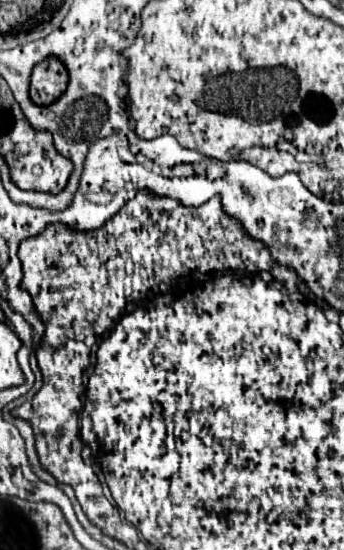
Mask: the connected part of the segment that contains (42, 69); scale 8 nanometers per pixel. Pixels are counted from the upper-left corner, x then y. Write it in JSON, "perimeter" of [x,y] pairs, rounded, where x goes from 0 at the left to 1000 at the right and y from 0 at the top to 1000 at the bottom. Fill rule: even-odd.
{"perimeter":[[[137,104],[102,118],[90,136],[90,180],[108,191],[148,191],[166,184],[201,151],[195,125],[177,107]]]}

